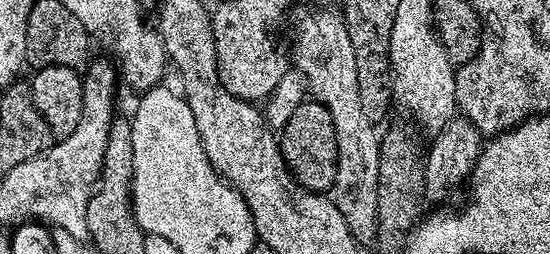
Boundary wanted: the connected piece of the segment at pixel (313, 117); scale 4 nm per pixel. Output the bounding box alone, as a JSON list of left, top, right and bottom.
[278,101,338,193]

